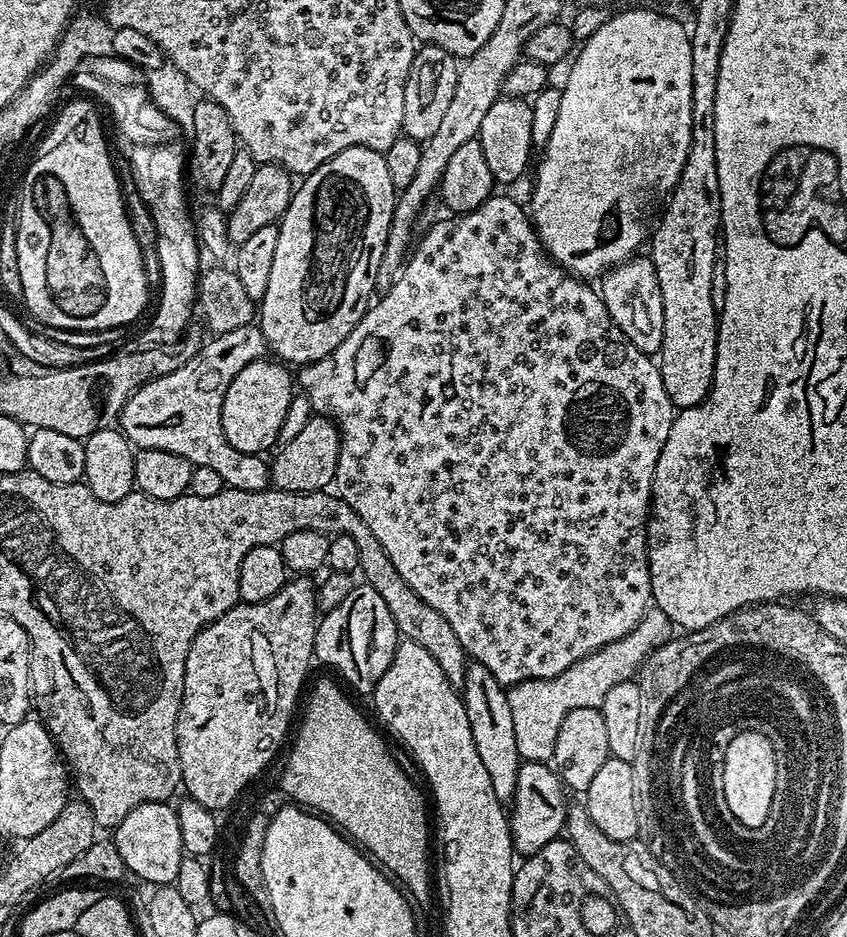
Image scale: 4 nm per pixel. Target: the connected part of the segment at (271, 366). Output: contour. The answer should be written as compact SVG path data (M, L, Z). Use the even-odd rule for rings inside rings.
M271 359L255 360L250 362L250 366L242 366L234 382L230 382L230 390L226 390L226 398L222 402L222 430L226 442L230 442L238 454L264 454L279 438L284 419L287 416L289 419L293 411L293 373L291 376L283 363Z

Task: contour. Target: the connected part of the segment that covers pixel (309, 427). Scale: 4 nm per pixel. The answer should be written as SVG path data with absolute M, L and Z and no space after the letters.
M313 414L306 426L293 431L292 441L277 454L271 457L271 483L284 492L323 492L335 481L340 453L340 429L335 419L323 414Z

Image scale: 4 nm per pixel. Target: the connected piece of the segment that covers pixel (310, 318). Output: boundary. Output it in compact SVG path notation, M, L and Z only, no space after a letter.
M362 146L342 150L342 154L330 158L299 181L290 206L278 221L280 233L270 270L270 286L266 286L264 299L258 304L258 327L269 349L276 351L281 361L303 366L321 360L360 324L376 292L376 275L380 273L397 195L397 188L390 182L390 170L386 170L384 153Z

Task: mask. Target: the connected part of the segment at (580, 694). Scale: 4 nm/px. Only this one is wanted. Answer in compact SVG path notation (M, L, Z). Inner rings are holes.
M649 606L638 626L620 640L602 646L586 658L574 662L562 674L554 678L524 680L507 689L510 714L514 717L514 739L518 742L521 761L538 760L548 762L554 754L554 742L558 738L558 726L570 710L579 708L603 709L606 694L622 682L632 680L639 673L645 658L654 648L661 648L667 640L673 639L674 625L666 618L663 609Z

